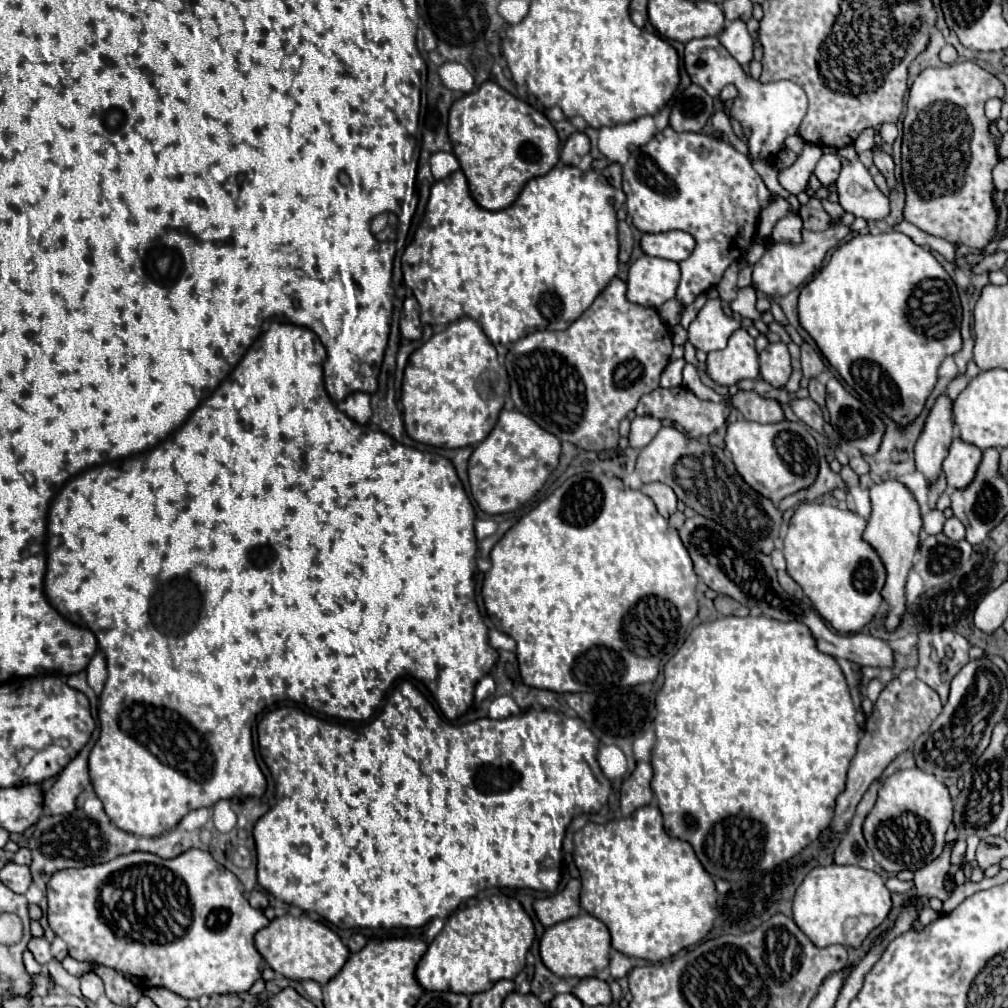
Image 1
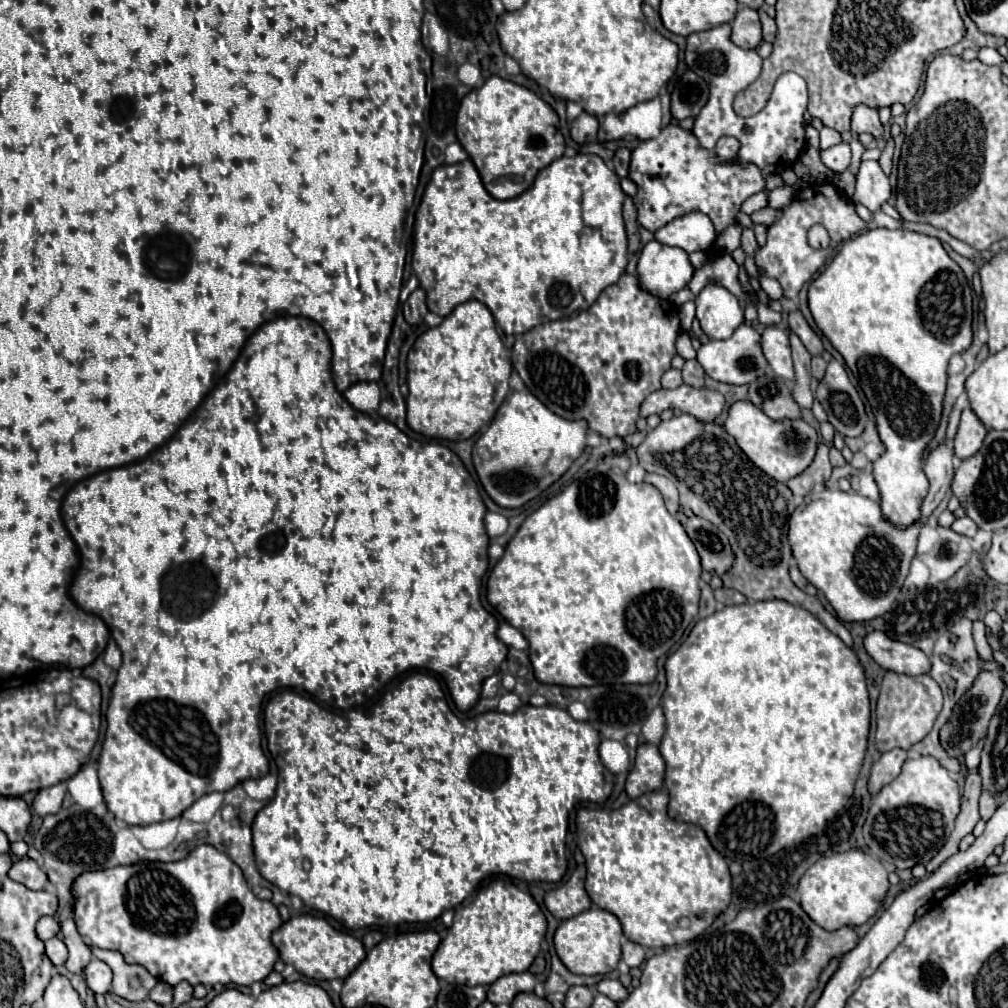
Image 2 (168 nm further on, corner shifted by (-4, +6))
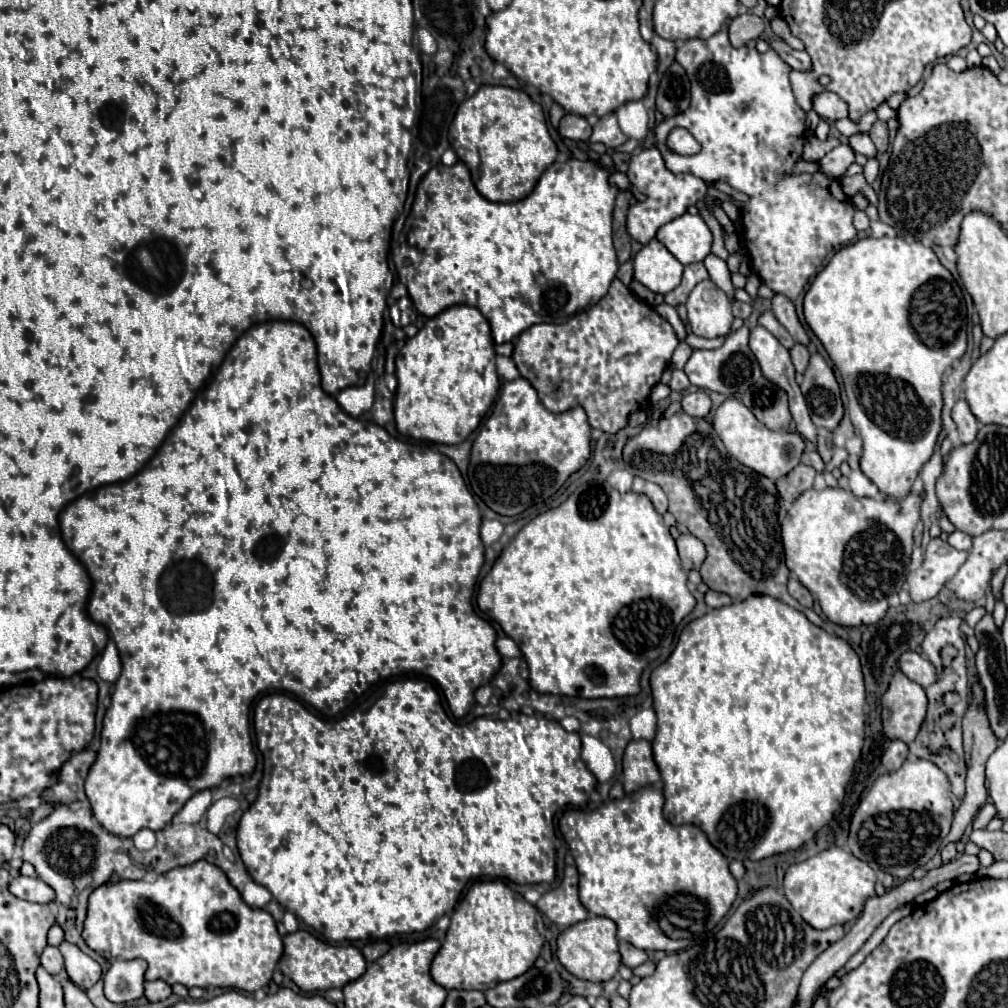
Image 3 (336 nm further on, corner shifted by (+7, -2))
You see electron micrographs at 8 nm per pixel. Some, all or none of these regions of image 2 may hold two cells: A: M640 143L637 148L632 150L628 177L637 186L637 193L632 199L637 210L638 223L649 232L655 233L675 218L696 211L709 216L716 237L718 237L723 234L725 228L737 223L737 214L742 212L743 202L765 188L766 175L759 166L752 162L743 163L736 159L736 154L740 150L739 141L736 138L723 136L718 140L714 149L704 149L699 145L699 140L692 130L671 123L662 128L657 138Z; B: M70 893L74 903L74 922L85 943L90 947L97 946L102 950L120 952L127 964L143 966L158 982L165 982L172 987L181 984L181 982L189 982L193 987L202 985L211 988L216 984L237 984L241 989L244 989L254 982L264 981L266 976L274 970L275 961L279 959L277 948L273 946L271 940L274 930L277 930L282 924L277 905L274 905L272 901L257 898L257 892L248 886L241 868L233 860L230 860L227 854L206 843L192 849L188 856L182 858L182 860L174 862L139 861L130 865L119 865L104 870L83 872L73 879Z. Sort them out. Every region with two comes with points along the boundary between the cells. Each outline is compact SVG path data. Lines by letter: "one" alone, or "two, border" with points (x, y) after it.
A: one
B: one

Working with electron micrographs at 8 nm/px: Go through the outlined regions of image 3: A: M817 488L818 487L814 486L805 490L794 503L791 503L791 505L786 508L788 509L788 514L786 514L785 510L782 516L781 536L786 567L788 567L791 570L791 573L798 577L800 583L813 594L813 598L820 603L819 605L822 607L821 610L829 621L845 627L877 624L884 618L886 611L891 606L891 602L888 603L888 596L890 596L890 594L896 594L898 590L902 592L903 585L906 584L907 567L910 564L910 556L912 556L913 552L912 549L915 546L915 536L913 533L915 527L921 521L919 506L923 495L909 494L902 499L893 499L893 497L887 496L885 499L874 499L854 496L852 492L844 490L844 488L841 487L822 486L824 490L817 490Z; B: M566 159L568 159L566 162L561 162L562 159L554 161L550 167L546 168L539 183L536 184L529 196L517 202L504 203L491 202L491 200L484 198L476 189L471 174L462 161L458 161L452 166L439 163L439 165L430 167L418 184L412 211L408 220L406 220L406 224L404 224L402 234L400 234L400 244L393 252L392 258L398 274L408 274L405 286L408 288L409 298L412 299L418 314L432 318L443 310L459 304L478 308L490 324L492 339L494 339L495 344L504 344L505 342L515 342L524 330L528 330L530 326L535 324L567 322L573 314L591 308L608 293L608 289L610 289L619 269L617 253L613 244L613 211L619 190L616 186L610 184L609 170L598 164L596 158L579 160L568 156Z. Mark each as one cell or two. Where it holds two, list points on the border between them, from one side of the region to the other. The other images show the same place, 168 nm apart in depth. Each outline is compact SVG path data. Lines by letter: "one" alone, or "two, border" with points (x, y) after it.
A: one
B: one

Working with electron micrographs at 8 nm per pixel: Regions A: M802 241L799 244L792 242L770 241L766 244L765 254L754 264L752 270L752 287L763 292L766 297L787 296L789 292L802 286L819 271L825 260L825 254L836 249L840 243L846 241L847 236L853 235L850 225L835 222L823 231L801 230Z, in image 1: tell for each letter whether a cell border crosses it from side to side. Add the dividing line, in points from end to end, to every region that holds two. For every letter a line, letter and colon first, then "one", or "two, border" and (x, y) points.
A: one

